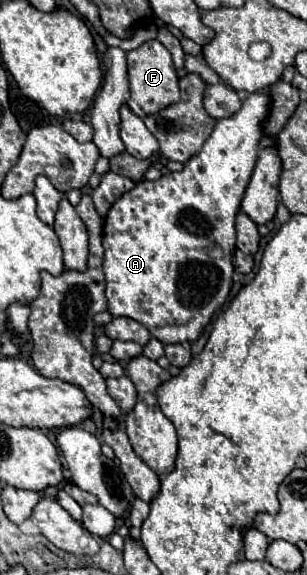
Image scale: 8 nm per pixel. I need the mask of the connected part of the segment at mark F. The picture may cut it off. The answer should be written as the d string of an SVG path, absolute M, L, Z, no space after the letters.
M157 39L145 41L141 47L129 51L127 65L129 65L129 85L131 85L131 97L127 105L141 119L179 101L179 79L171 61L171 53Z

